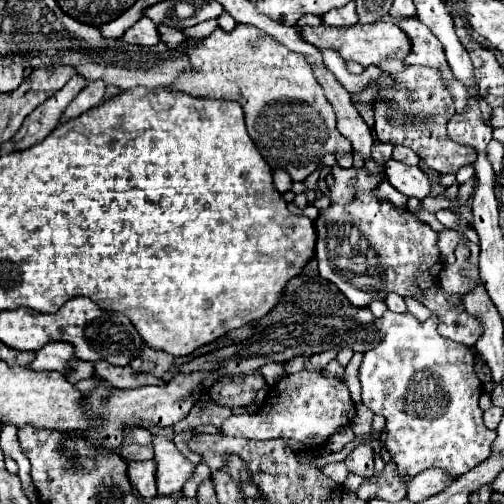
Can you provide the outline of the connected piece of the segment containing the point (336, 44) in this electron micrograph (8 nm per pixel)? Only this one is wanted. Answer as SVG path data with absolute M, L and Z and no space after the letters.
M373 22L373 24L357 24L357 26L343 26L343 28L329 28L325 24L321 26L303 26L301 28L303 40L319 46L319 48L333 48L335 52L339 52L345 60L355 60L363 66L371 66L371 64L379 64L385 58L397 58L397 60L405 60L411 52L411 38L407 38L407 34L403 34L403 30L397 24L391 22Z

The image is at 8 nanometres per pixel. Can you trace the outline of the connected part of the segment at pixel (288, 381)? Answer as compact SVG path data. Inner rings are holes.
M301 370L297 374L283 376L269 388L265 404L255 414L233 414L223 422L221 432L227 436L243 436L247 440L281 438L295 452L307 452L311 448L325 446L327 438L349 424L355 416L355 406L349 388L339 378L327 378L319 370Z

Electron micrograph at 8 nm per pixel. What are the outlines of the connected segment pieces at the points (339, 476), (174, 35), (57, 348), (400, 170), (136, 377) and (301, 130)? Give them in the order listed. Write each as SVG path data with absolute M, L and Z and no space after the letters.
M331 462L331 464L323 466L321 472L327 474L329 478L333 478L337 484L343 484L343 480L345 480L345 476L347 476L347 468L345 468L343 462Z
M159 26L159 34L161 34L161 40L167 42L171 48L177 48L181 42L183 42L183 34L171 26Z
M49 342L41 350L37 350L35 360L29 364L31 370L57 370L57 372L71 372L71 360L75 360L75 348L67 342Z
M391 160L385 166L385 174L389 184L395 186L405 196L415 196L423 200L429 194L429 188L431 188L429 178L419 166L407 166L397 160Z
M95 362L95 376L107 380L113 388L137 388L147 384L145 372L135 372L131 366L109 366L107 362Z
M237 24L233 32L223 32L221 28L217 28L203 42L193 44L187 54L191 58L193 72L181 74L179 82L171 84L169 88L201 98L229 98L241 102L245 114L249 116L249 136L255 142L259 154L269 162L271 170L285 170L295 182L301 182L319 166L325 154L351 152L351 142L347 142L343 134L339 134L337 114L327 100L323 86L315 78L313 66L307 62L307 56L287 50L271 36L265 36L259 28L251 28L247 24Z

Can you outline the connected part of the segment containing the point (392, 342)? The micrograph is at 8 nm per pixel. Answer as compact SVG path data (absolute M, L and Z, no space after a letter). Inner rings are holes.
M387 310L373 324L381 334L381 342L373 350L365 352L359 368L363 404L367 404L375 414L385 416L385 444L393 462L397 464L399 476L409 482L427 468L441 468L449 478L459 478L461 474L489 458L491 444L495 442L495 432L487 430L483 424L483 410L479 408L479 396L483 388L481 380L475 374L475 360L471 350L459 342L451 342L449 338L439 336L439 318L435 318L435 314L421 322L409 312L397 314Z

